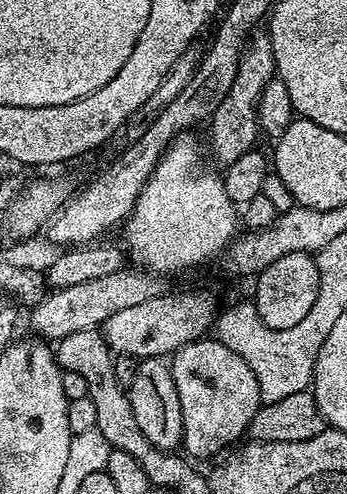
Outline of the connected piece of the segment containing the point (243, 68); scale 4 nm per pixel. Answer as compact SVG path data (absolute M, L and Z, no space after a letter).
M266 33L253 34L238 63L238 77L234 77L234 85L230 85L230 93L226 93L222 105L218 105L218 109L210 120L210 128L212 127L210 155L211 158L213 155L220 165L238 161L238 157L242 157L242 153L251 151L257 146L256 135L261 134L260 98L264 92L264 86L275 75L276 62L270 37Z

